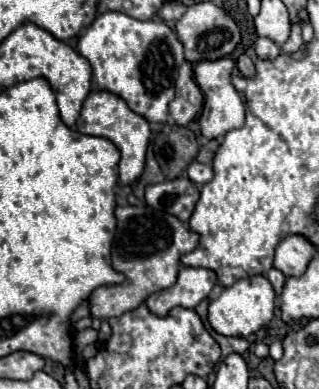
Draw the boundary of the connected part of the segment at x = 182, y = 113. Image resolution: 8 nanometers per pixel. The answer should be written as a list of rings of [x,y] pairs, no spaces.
[[[183,62],[183,66],[179,68],[179,78],[175,82],[175,98],[169,104],[169,114],[173,116],[175,124],[187,126],[199,114],[201,106],[203,106],[203,92],[193,80],[193,64]]]

